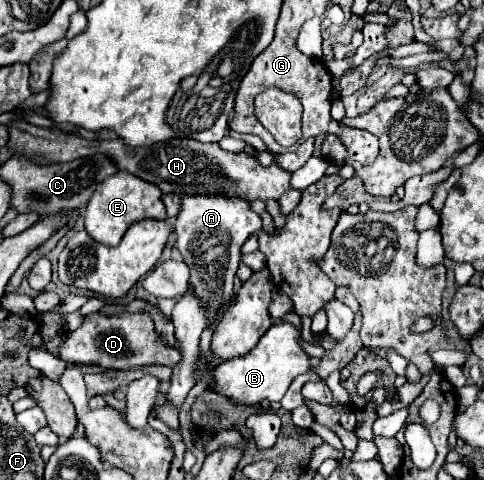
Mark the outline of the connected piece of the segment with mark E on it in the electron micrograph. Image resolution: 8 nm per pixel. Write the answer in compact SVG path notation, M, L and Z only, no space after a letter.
M119 170L117 174L105 178L97 190L93 192L93 196L87 202L85 208L85 230L87 234L101 244L107 246L117 246L125 234L125 230L135 222L135 220L143 220L143 218L157 218L157 220L165 220L167 212L161 200L161 190L155 184L149 184L125 170Z

